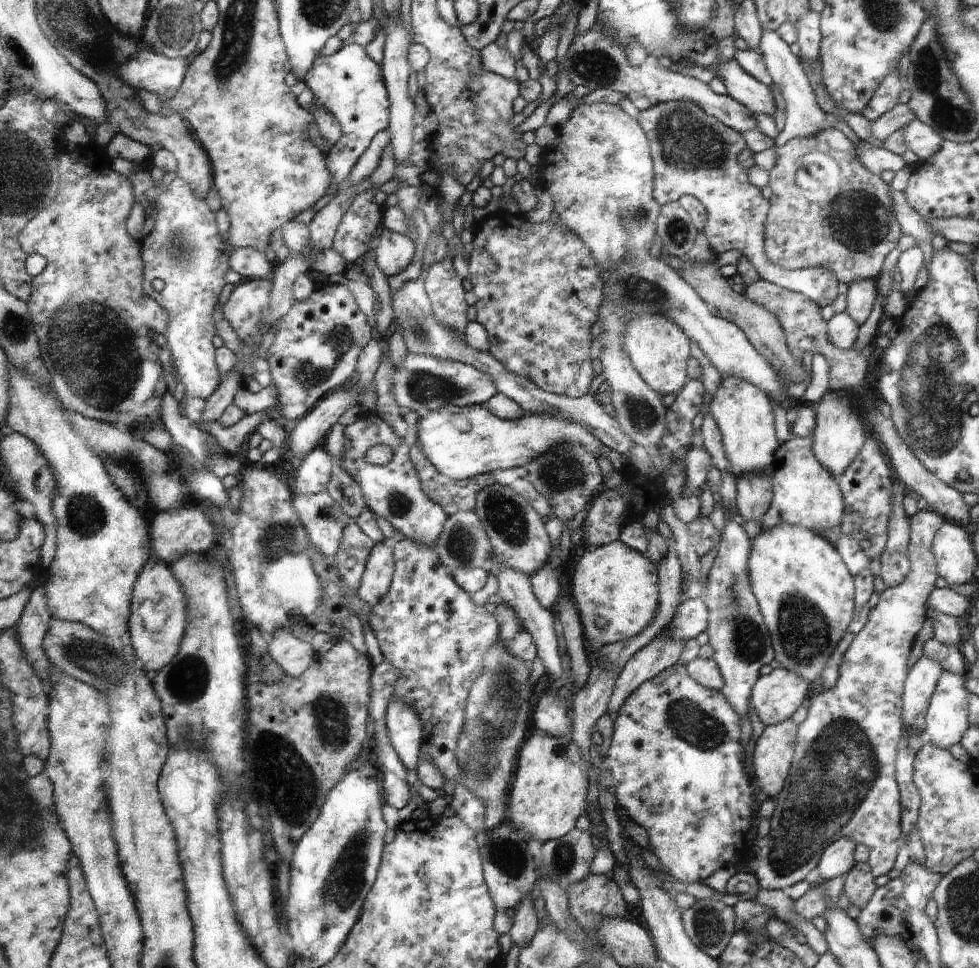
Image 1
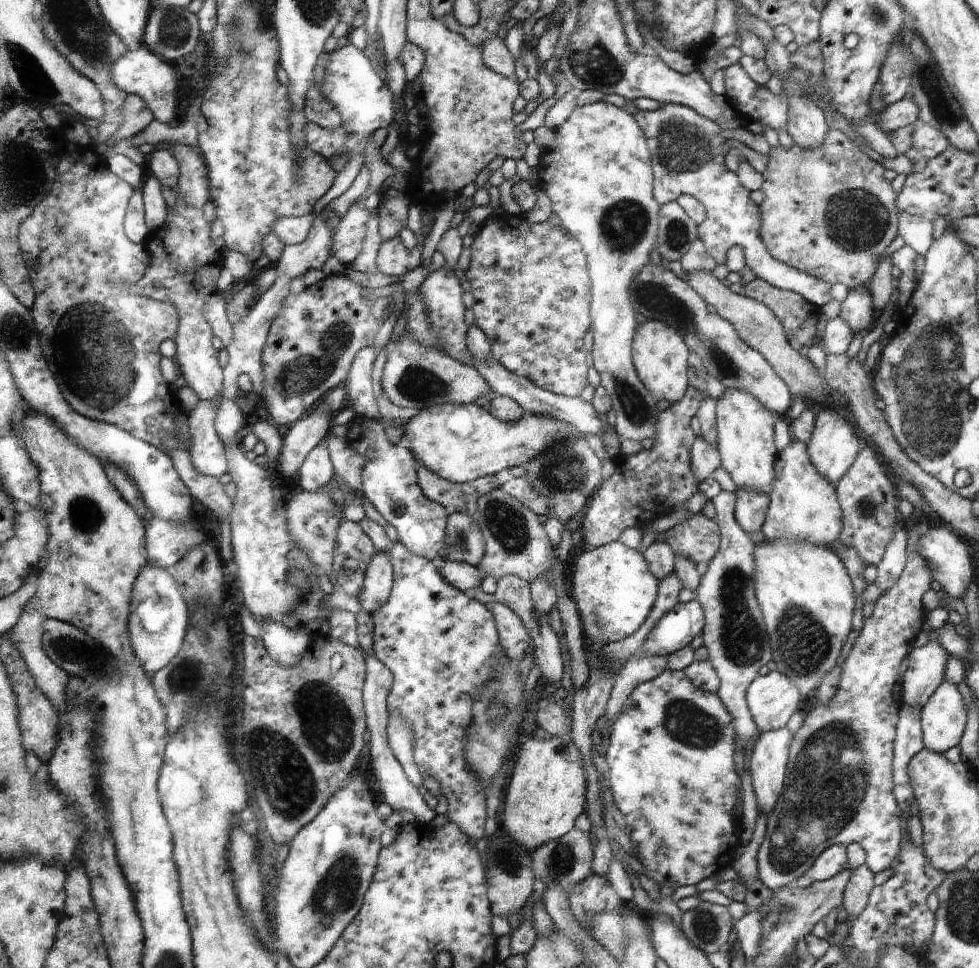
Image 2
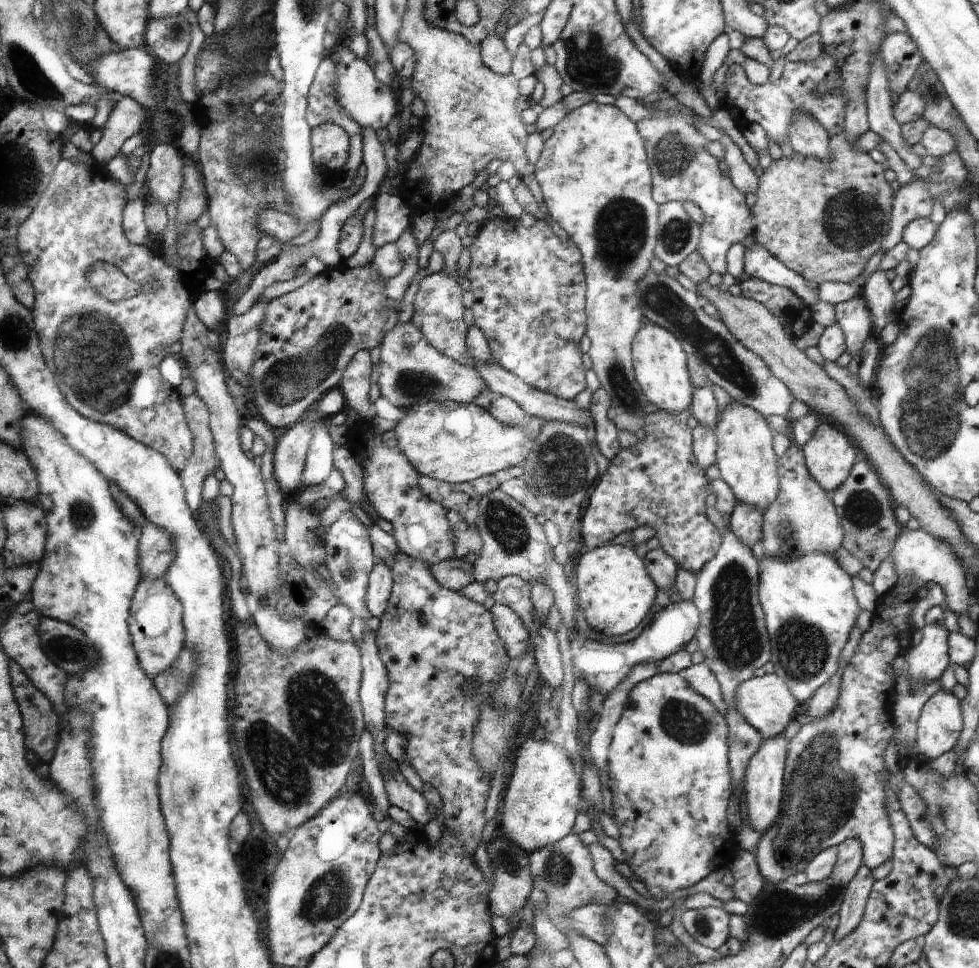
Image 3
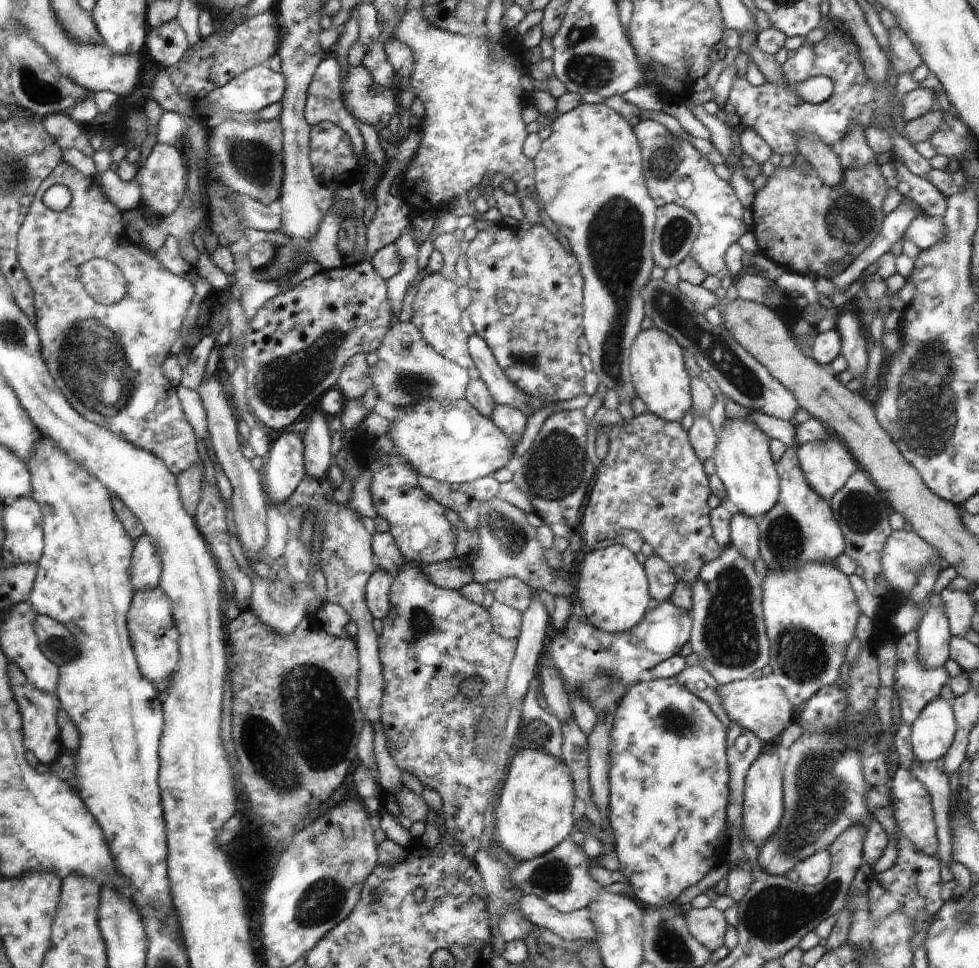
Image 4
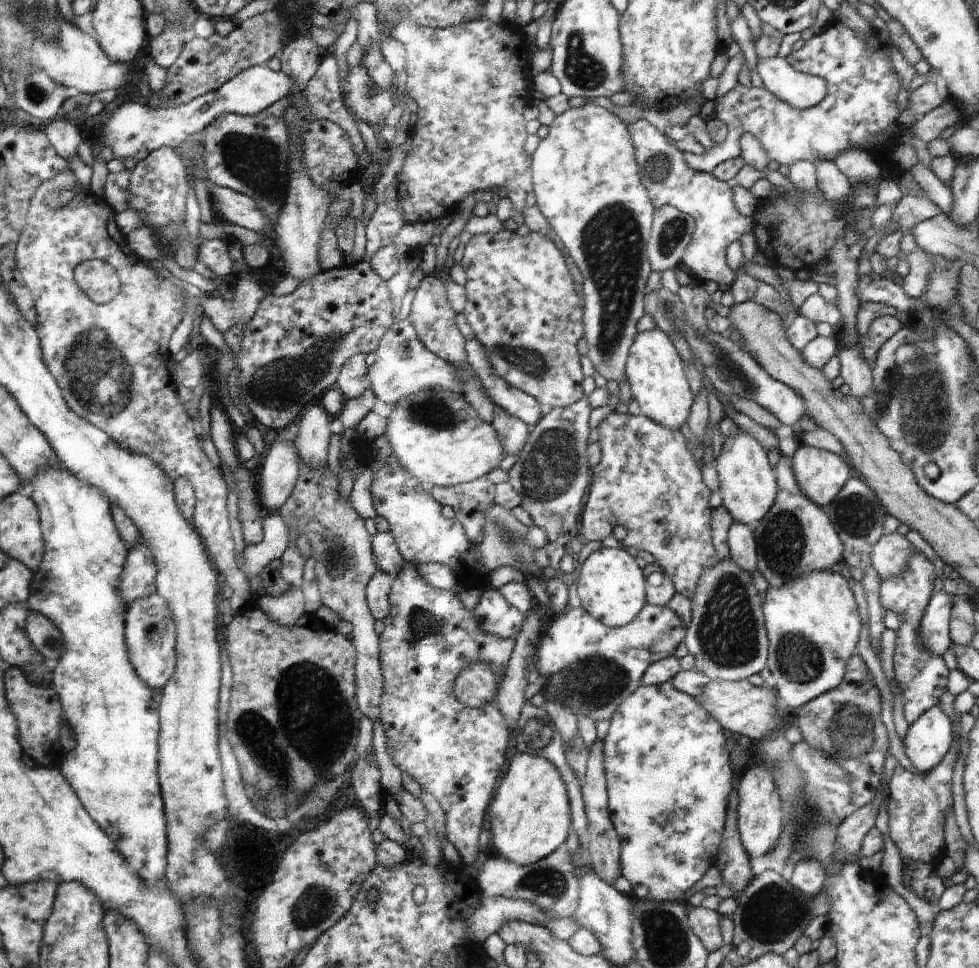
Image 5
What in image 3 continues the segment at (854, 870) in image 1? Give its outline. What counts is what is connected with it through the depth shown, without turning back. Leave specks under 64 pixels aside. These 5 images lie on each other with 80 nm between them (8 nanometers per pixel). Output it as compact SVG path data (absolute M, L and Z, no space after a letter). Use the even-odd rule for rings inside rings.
M863 864L848 883L839 910L840 923L833 934L835 942L849 935L862 920L874 881L872 870Z

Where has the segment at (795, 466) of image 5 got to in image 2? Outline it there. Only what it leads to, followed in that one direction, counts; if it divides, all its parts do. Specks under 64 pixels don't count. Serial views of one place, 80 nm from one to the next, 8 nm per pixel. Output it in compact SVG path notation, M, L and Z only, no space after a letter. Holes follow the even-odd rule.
M824 406L816 417L812 436L807 442L807 453L811 461L815 463L816 470L819 470L825 480L833 485L836 485L846 474L857 454L863 449L864 441L860 440L856 434L853 423L854 421L849 422L840 413L834 411L832 406Z

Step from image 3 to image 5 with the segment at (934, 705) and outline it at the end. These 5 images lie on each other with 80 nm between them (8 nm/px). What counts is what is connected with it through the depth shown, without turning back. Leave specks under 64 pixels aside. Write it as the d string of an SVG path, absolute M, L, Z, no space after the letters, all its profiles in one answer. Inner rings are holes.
M939 705L934 706L909 726L903 743L916 772L928 773L942 762L953 744L952 722Z

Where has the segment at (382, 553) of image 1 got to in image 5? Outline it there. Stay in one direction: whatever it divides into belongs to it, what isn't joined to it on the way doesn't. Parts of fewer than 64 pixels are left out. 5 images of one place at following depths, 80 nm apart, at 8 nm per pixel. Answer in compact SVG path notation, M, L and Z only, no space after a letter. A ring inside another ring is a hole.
M379 569L368 582L366 593L367 604L375 620L383 621L390 611L390 592L394 578Z

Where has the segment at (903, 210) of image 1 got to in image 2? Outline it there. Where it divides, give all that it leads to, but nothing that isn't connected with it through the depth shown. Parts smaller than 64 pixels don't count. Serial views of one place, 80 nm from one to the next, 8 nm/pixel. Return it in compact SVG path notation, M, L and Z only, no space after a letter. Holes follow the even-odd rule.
M899 213L897 227L899 235L905 240L905 244L910 245L920 256L930 248L935 239L933 221L924 217Z

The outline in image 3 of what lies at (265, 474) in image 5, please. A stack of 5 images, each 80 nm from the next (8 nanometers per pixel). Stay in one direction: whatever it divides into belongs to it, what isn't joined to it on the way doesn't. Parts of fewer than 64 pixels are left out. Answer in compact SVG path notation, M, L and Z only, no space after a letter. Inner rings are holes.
M300 422L277 440L273 456L274 476L285 493L296 491L303 482L303 468L312 442L313 424Z

